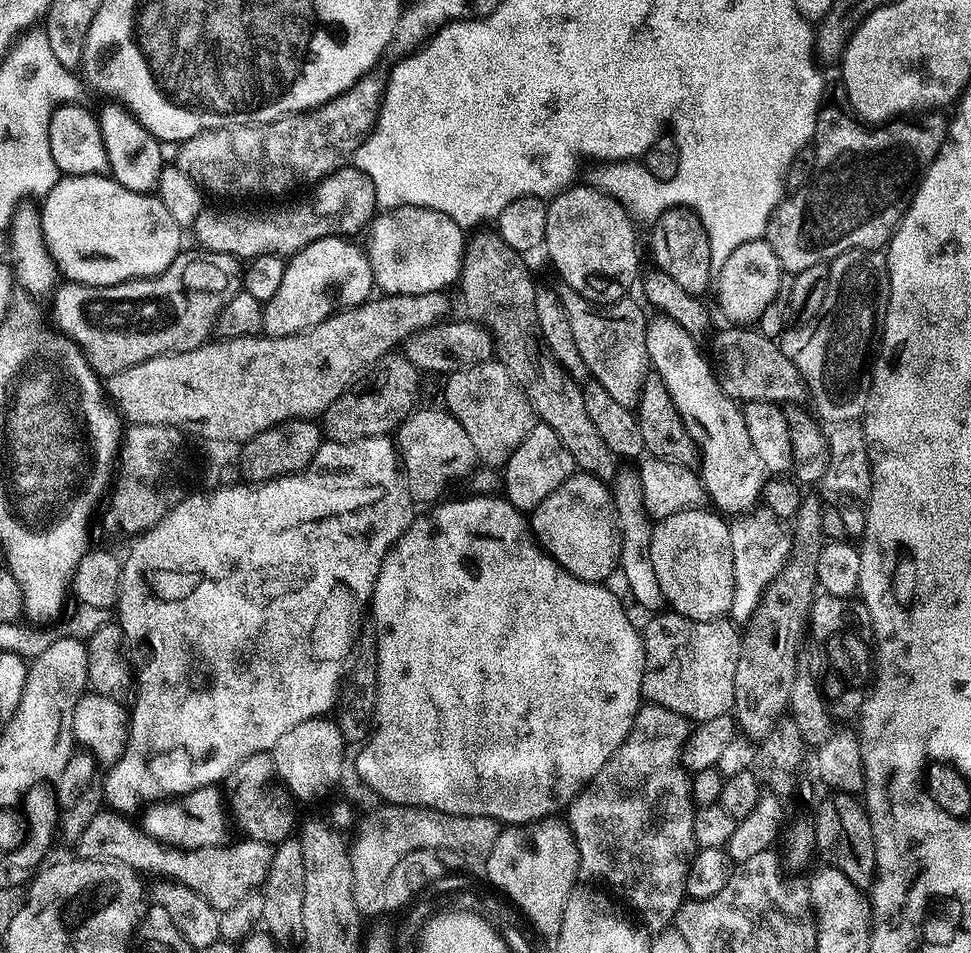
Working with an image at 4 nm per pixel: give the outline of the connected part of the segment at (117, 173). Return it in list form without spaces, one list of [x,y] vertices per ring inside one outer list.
[[[110,102],[113,104],[104,104],[98,111],[98,119],[100,129],[102,130],[102,142],[106,146],[106,158],[108,159],[108,172],[113,180],[117,180],[122,186],[126,186],[126,190],[134,190],[135,192],[151,193],[156,187],[160,172],[163,170],[166,157],[162,149],[161,141],[156,139],[154,134],[150,134],[150,130],[146,130],[146,126],[142,126],[142,122],[138,122],[136,117],[119,102]]]

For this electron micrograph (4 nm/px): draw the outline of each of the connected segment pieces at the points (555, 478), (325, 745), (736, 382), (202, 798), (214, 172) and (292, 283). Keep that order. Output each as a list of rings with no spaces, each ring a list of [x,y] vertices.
[[[536,422],[502,468],[504,473],[502,492],[513,506],[528,514],[550,494],[554,494],[554,490],[558,490],[558,486],[562,486],[562,482],[570,479],[576,471],[574,458],[570,458],[570,450],[566,450],[562,442],[558,442],[558,434],[554,434],[550,426]]]
[[[331,717],[306,719],[278,738],[271,750],[276,775],[297,800],[316,800],[324,797],[338,782],[344,770],[348,744]]]
[[[742,328],[730,350],[740,354],[740,370],[723,379],[724,392],[737,402],[770,401],[779,404],[803,405],[810,396],[798,368],[787,358],[775,339],[759,334],[755,329]]]
[[[220,788],[215,792],[201,792],[200,789],[187,792],[184,796],[171,799],[169,802],[158,802],[147,809],[148,814],[142,819],[144,831],[151,834],[163,844],[173,844],[176,848],[218,848],[229,839],[230,812],[226,807],[226,796]]]
[[[369,74],[359,80],[354,86],[343,92],[341,96],[323,104],[320,108],[295,116],[283,116],[273,124],[249,126],[247,128],[211,128],[199,132],[179,145],[180,153],[174,156],[174,162],[201,189],[217,192],[220,196],[252,196],[261,192],[264,196],[280,196],[291,188],[300,188],[303,184],[315,185],[317,180],[337,172],[353,159],[357,145],[371,131],[380,109],[382,95],[381,81],[375,80],[375,75]]]
[[[327,236],[295,252],[286,263],[286,274],[274,298],[264,304],[263,335],[293,336],[308,332],[337,310],[365,304],[374,292],[372,267],[367,251],[356,242],[347,236]]]

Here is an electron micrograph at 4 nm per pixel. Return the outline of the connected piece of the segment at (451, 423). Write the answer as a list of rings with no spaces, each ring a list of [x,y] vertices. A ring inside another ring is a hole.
[[[440,406],[424,407],[417,407],[415,412],[411,412],[400,423],[394,433],[394,443],[409,496],[413,501],[420,503],[421,500],[422,503],[431,505],[441,499],[440,491],[444,487],[448,488],[453,482],[467,477],[478,459],[469,435],[457,418]]]

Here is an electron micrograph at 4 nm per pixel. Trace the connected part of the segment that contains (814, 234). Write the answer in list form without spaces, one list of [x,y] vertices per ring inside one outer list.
[[[821,107],[816,116],[816,157],[812,179],[798,191],[785,195],[772,212],[768,223],[768,245],[772,247],[774,254],[778,254],[778,262],[785,273],[795,274],[815,264],[827,265],[833,258],[849,252],[851,248],[883,249],[892,239],[892,231],[900,225],[904,211],[908,209],[908,201],[918,178],[936,161],[936,155],[944,145],[946,124],[936,116],[929,120],[893,118],[869,126],[841,108]]]

